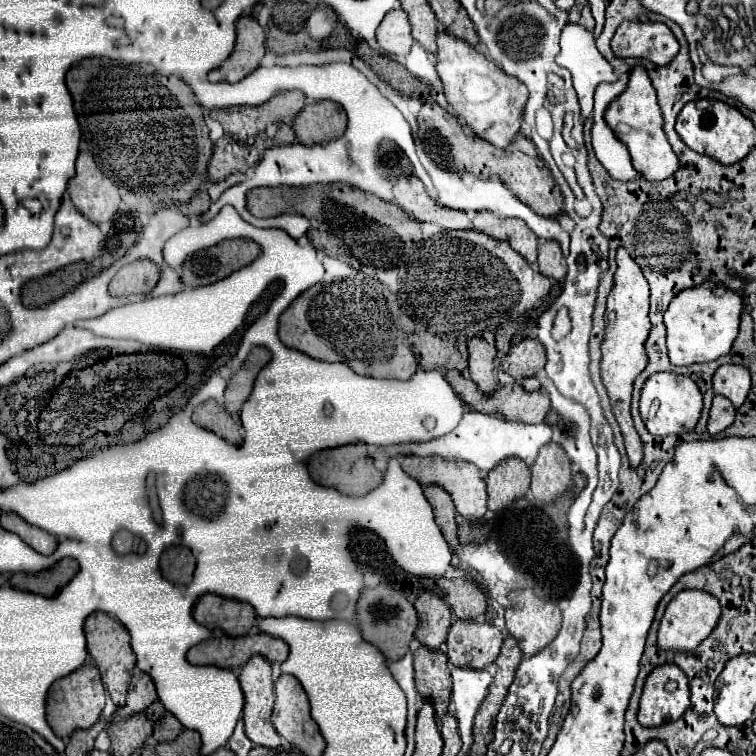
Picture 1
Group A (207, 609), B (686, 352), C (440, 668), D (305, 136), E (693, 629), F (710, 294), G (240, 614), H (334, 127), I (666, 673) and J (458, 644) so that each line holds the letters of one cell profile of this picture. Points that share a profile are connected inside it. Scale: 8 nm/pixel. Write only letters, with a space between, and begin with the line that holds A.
A G
B F
C
D H
E
I
J

